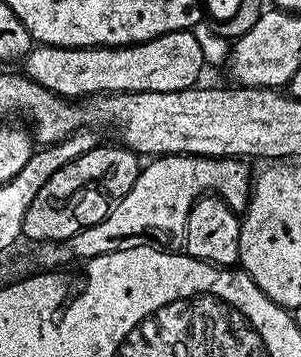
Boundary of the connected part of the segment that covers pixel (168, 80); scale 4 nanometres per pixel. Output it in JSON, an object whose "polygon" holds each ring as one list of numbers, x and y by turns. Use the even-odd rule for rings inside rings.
{"polygon":[[186,30,183,32,168,32,159,38,148,40,142,44,129,44,126,46,126,48,60,48,59,46,42,44,40,46,30,48,28,56,24,57,23,65,24,64,24,75,35,81,35,83,37,83,39,86,43,86,47,90,51,90,57,96,63,96,70,100,80,100,90,96,104,96,106,94,112,94,115,92,178,92,184,88,194,87,194,85,200,81,197,79,199,79,201,76,201,68,203,69,203,57,201,54,201,47,195,38,195,34,192,30]]}

